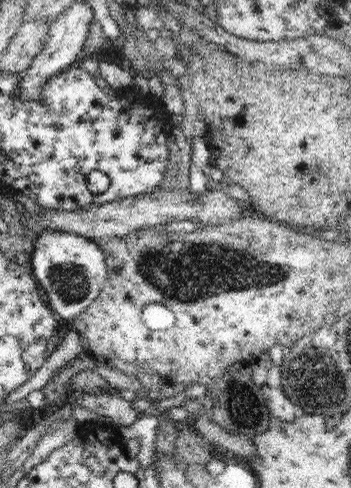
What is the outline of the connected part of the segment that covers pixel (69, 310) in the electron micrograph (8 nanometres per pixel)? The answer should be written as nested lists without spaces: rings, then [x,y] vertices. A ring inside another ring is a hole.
[[[45,228],[33,236],[25,238],[30,246],[29,260],[33,263],[33,272],[46,301],[58,318],[72,321],[74,317],[86,310],[101,292],[101,286],[106,284],[108,267],[106,258],[98,243],[92,238],[72,232],[61,232]]]

